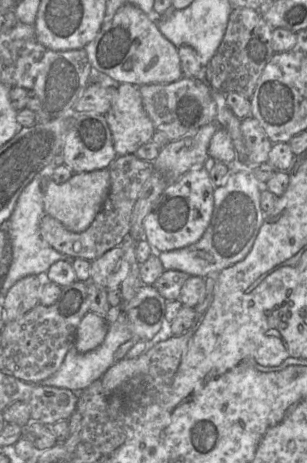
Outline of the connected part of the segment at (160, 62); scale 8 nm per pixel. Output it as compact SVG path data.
M122 5L109 22L103 23L96 37L84 47L93 69L121 83L137 87L166 84L183 77L178 49L158 29L156 21L137 6Z

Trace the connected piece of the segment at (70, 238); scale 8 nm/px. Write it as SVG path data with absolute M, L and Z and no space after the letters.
M134 154L117 156L108 167L110 188L108 195L89 227L82 232L69 231L60 221L50 215L44 215L40 221L40 236L58 252L74 257L93 261L108 250L121 245L130 233L131 216L139 193L154 172L153 163L137 158Z

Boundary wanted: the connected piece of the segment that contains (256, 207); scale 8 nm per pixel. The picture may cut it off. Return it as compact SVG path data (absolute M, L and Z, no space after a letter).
M232 170L223 183L214 190L214 214L202 238L194 244L171 251L156 252L164 270L179 270L190 276L208 277L241 262L250 253L253 243L264 222L264 212L260 206L262 190L267 190L266 182L258 181L248 170Z

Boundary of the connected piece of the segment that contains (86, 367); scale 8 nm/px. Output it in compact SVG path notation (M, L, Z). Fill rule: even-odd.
M120 314L114 323L109 324L106 337L97 348L86 353L80 353L74 346L70 347L60 368L49 378L35 384L66 388L75 392L81 392L83 389L90 386L94 381L101 379L110 366L115 363L116 350L123 343L133 337L134 334L127 324L125 314Z

